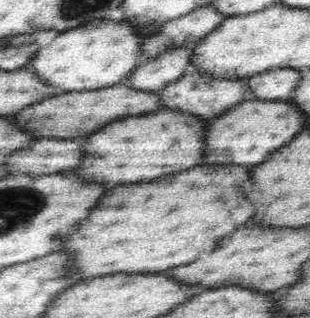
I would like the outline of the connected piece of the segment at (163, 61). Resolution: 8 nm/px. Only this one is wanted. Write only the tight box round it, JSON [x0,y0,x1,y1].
[125,46,193,91]

